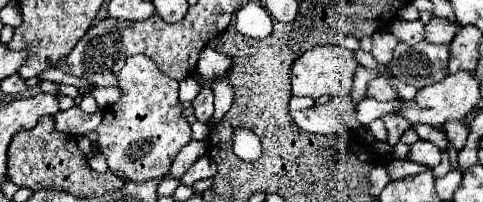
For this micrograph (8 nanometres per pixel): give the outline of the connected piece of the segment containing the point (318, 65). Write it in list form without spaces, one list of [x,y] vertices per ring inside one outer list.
[[[315,46],[309,52],[301,54],[293,62],[291,82],[293,82],[293,96],[309,96],[317,100],[319,96],[349,96],[353,88],[353,78],[359,62],[355,60],[353,50],[343,46]]]

